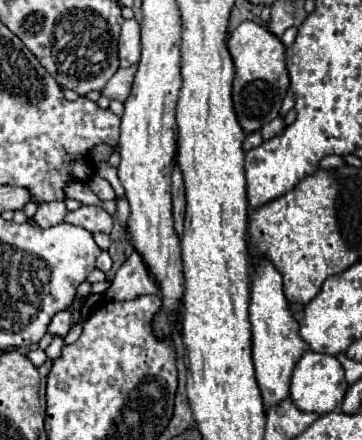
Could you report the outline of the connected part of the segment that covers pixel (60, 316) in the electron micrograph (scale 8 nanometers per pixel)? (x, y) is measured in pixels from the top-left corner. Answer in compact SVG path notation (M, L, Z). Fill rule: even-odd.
M61 311L53 317L53 321L49 323L49 333L51 335L59 335L59 337L65 337L71 329L71 313L69 311Z

